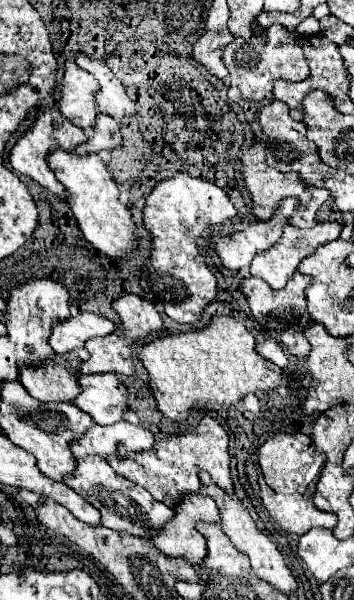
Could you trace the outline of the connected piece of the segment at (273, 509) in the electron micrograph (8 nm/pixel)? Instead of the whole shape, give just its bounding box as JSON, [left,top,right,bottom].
[259,476,337,534]

